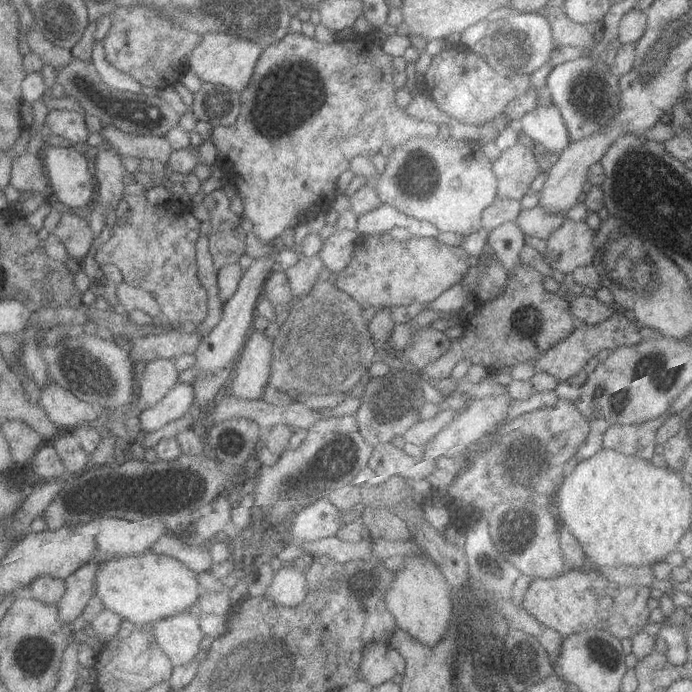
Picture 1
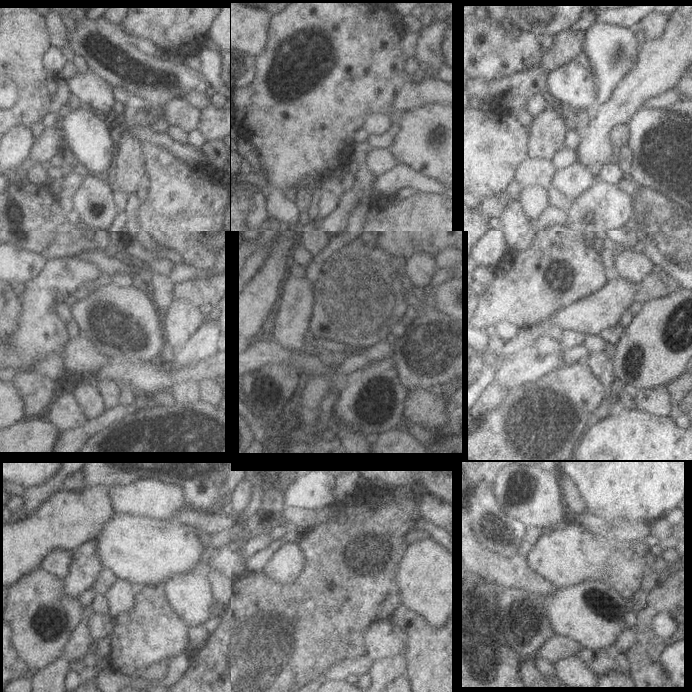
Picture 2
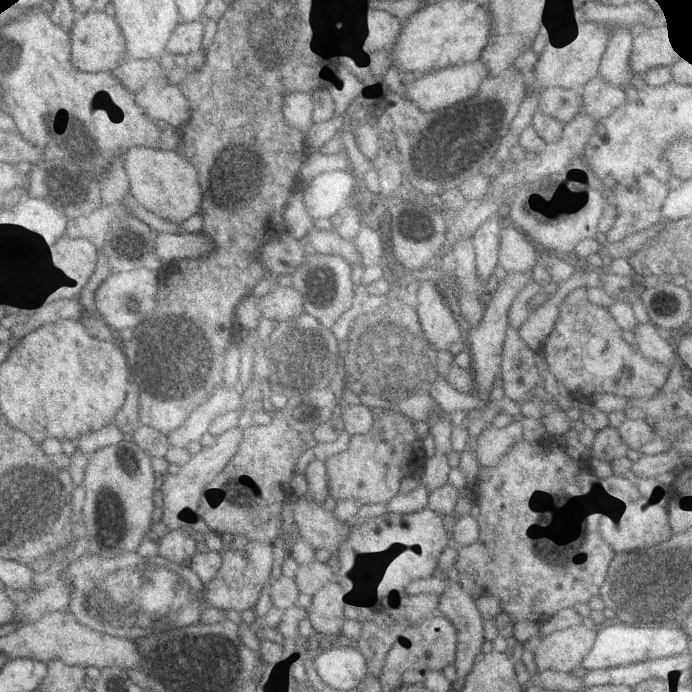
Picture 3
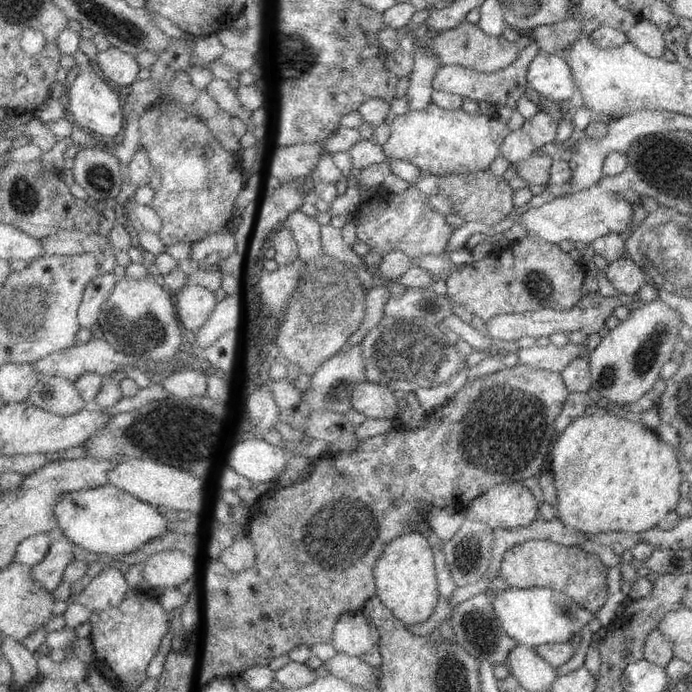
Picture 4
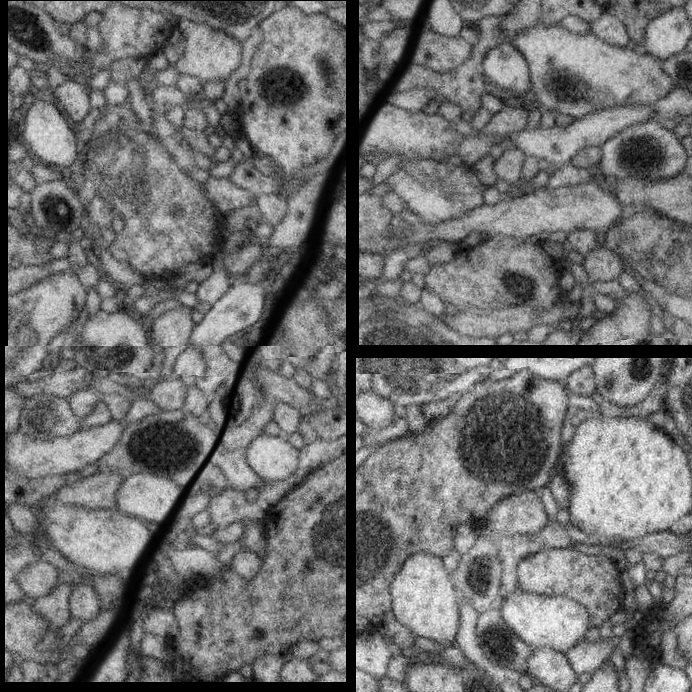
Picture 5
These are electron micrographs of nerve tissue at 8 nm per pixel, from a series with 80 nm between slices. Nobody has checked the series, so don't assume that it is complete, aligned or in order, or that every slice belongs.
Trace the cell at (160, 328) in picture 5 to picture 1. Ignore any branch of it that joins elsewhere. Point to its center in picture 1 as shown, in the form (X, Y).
(161, 377)

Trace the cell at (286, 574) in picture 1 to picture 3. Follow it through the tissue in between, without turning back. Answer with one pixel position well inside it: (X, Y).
(297, 108)

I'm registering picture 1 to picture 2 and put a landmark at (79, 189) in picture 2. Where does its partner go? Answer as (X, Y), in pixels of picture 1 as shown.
(53, 221)

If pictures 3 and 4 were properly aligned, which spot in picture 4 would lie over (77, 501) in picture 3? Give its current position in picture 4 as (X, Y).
(671, 373)

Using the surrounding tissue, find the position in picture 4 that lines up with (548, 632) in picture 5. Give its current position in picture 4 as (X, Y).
(529, 622)

